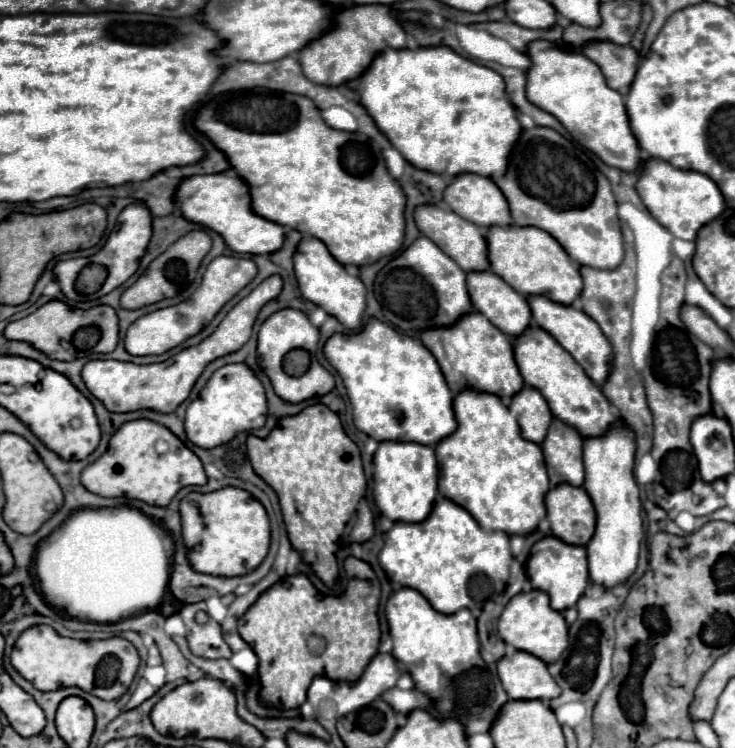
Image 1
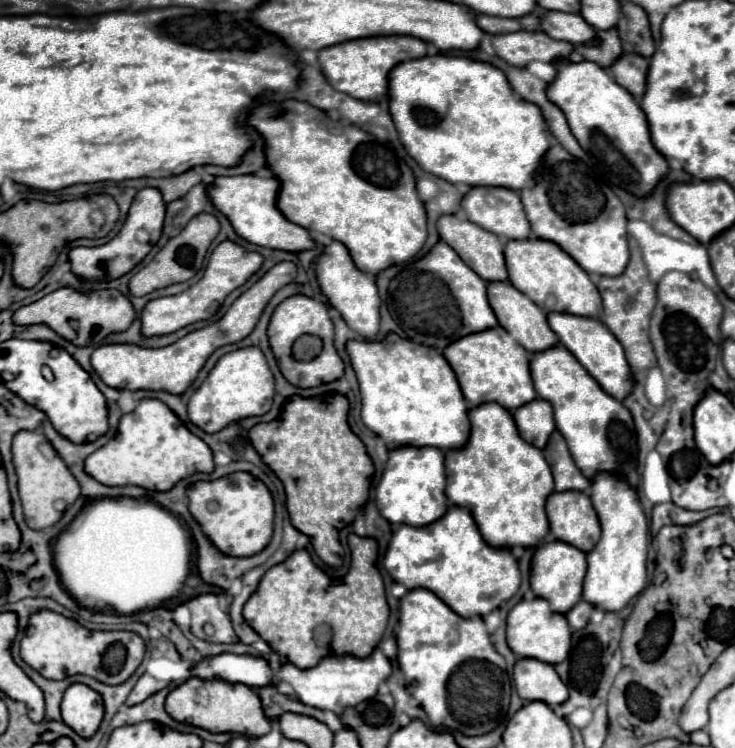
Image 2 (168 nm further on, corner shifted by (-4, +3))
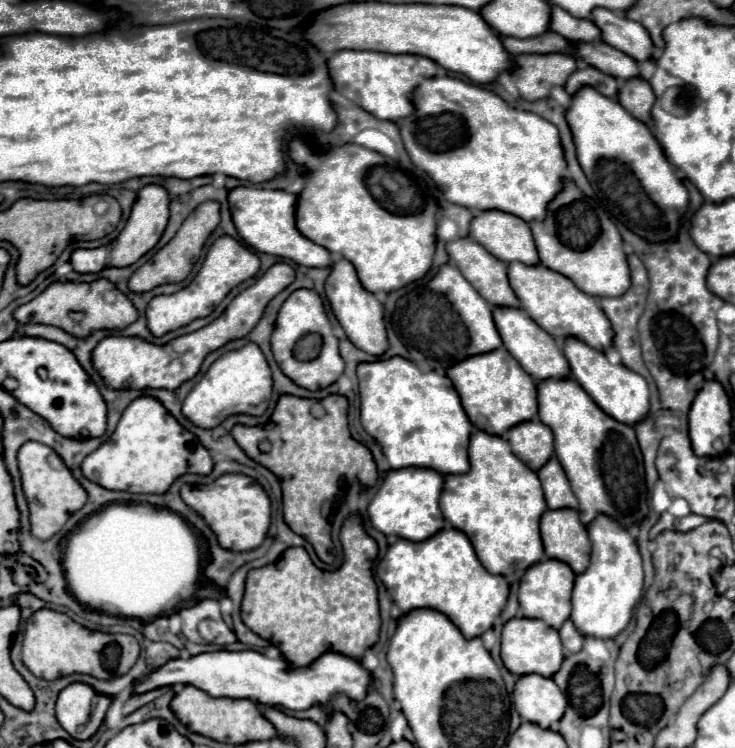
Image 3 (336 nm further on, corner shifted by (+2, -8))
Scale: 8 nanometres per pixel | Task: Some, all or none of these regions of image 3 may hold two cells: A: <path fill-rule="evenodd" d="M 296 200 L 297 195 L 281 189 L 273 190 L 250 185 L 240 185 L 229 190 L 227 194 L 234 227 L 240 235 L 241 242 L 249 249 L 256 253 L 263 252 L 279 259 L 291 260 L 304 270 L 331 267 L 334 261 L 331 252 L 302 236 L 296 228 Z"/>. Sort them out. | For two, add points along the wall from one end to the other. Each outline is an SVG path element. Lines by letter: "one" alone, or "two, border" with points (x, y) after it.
A: one

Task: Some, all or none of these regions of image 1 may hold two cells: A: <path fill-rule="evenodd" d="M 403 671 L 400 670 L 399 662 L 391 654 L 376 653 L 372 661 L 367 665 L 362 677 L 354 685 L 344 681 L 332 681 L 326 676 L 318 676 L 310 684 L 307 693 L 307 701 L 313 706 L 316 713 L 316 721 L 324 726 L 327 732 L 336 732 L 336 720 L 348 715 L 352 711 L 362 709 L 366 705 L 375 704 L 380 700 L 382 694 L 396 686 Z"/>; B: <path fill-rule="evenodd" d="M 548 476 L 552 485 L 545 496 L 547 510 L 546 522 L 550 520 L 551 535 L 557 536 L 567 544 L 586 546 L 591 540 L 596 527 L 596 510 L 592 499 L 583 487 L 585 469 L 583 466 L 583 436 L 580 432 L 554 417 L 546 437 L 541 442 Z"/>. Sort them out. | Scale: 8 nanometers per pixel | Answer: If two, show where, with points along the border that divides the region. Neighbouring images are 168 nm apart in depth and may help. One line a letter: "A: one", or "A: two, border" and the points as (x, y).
A: one
B: two, border (552, 486), (564, 482), (582, 487)

